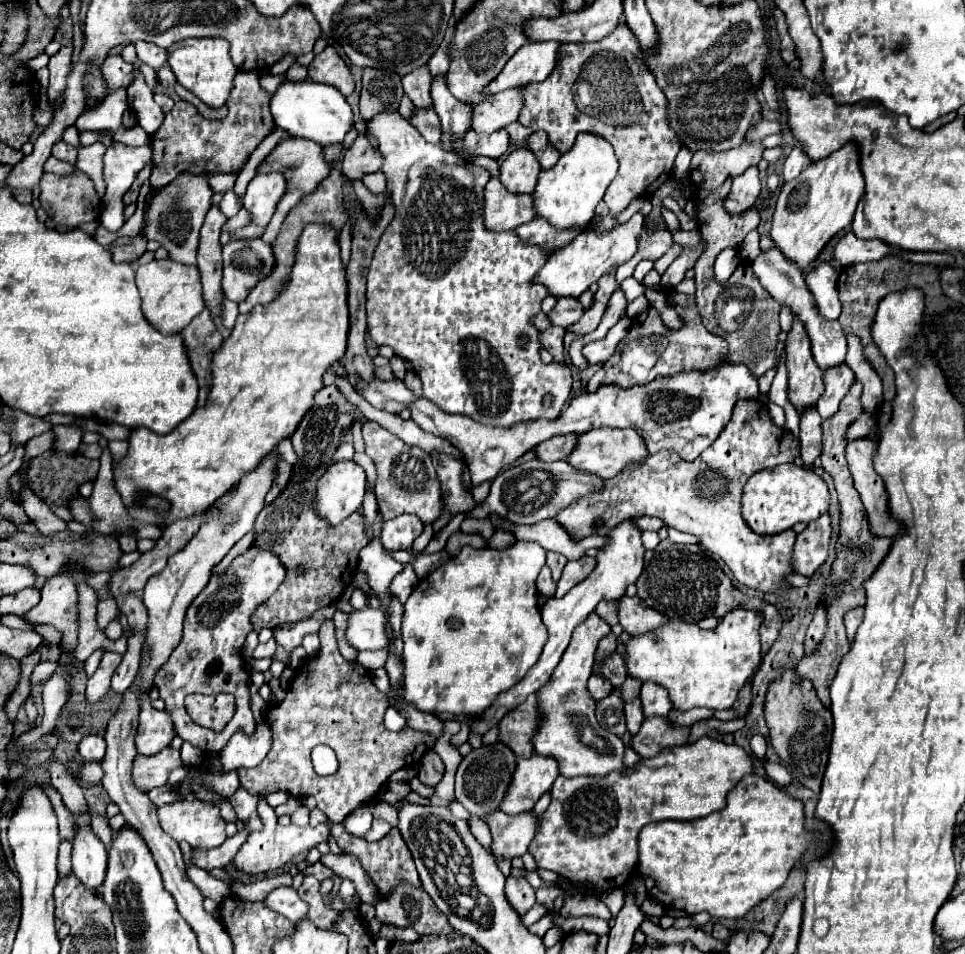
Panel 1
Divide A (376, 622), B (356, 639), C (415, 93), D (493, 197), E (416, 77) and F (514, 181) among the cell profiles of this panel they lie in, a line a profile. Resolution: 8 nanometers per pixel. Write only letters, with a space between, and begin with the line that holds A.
A B
C E
D
F

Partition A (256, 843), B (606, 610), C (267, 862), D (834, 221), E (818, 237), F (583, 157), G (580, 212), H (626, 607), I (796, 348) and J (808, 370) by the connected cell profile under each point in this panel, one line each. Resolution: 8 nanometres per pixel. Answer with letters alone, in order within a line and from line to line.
A C
B
D E
F G
H
I J

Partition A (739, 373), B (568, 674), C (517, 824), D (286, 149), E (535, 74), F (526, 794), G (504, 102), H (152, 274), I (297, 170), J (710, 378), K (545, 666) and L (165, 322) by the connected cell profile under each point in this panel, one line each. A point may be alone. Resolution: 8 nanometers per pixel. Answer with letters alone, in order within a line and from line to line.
A J
B
C
D I
E
F
G
H L
K

